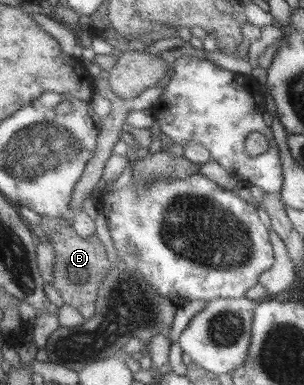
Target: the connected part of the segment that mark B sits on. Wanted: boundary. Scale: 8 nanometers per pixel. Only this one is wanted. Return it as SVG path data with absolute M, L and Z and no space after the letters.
M41 216L42 223L34 227L34 233L39 241L50 241L56 249L58 259L54 273L55 289L62 296L65 304L76 307L86 319L94 315L94 301L96 301L98 285L108 275L112 265L106 257L104 246L96 235L80 236L66 218L68 216Z

